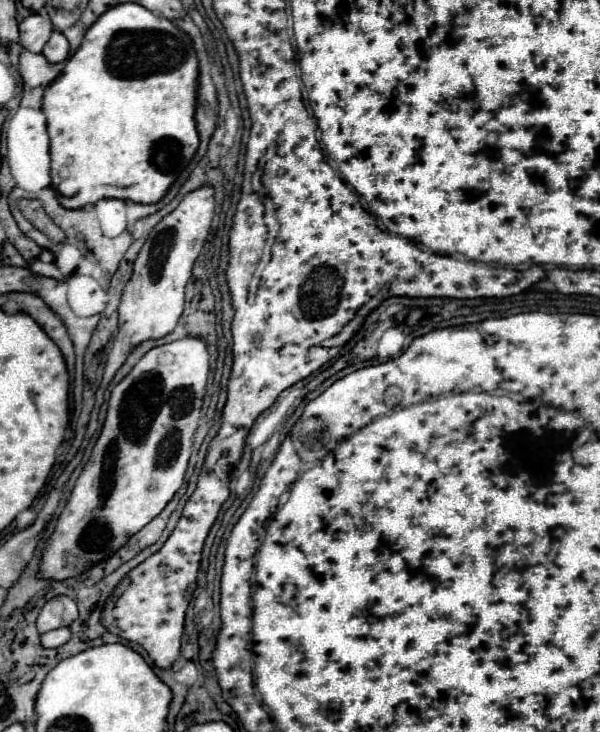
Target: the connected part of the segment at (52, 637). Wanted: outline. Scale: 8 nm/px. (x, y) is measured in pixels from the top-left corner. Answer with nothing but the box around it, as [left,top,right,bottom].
[41,626,71,648]

